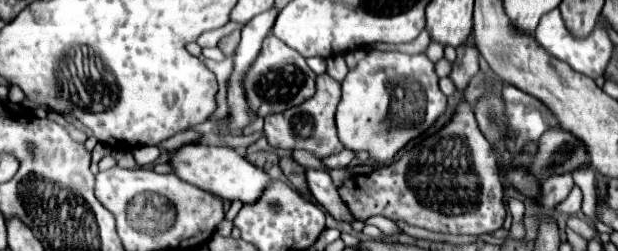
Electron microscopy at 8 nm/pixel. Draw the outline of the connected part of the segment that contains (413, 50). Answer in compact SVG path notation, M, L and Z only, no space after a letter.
M421 33L415 41L411 43L403 43L403 45L379 45L381 49L395 49L395 51L403 51L403 53L409 53L409 55L417 55L417 53L425 53L425 49L429 47L431 39L429 39L429 33Z

